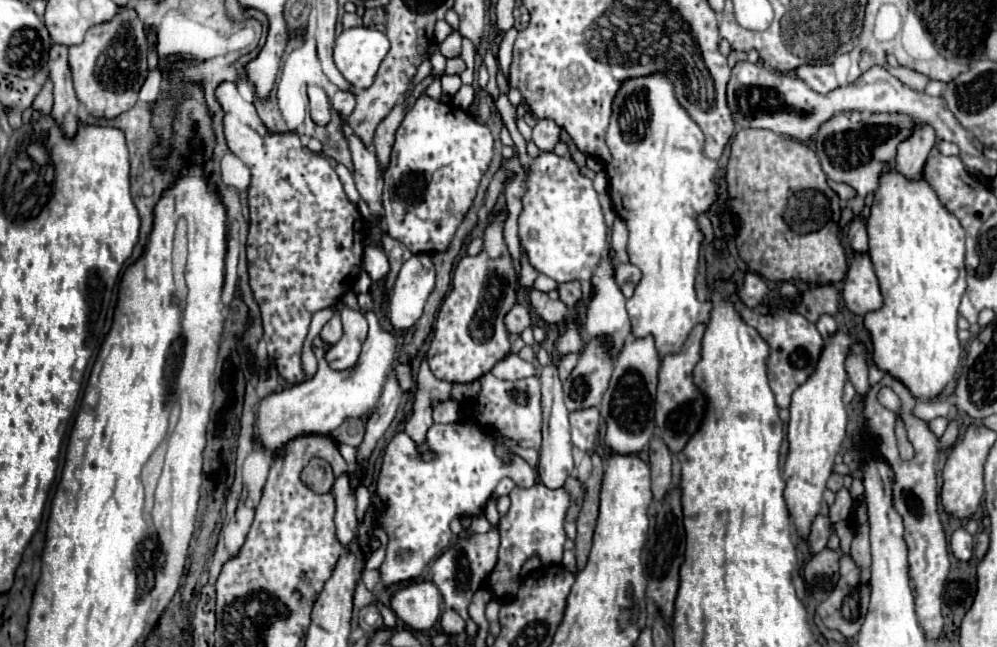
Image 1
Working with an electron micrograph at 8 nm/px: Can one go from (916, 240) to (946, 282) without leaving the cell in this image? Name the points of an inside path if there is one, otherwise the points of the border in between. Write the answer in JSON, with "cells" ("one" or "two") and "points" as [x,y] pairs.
{"cells":"one","points":[[921,263]]}

